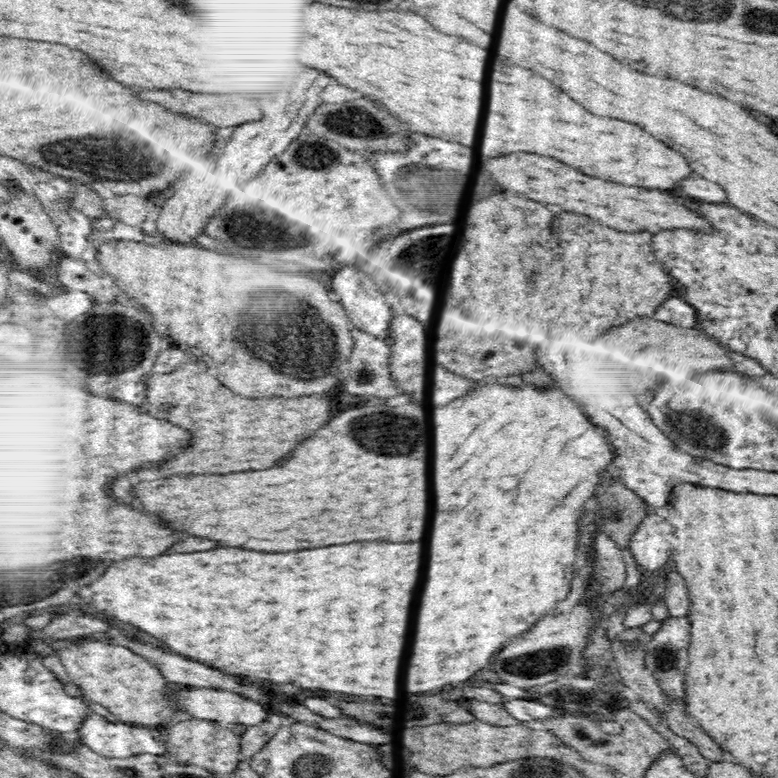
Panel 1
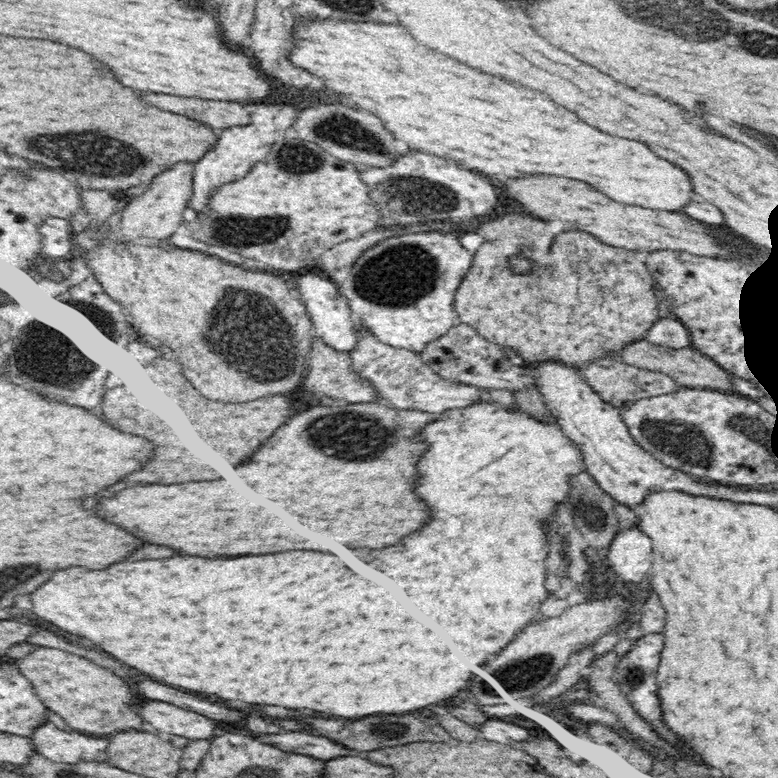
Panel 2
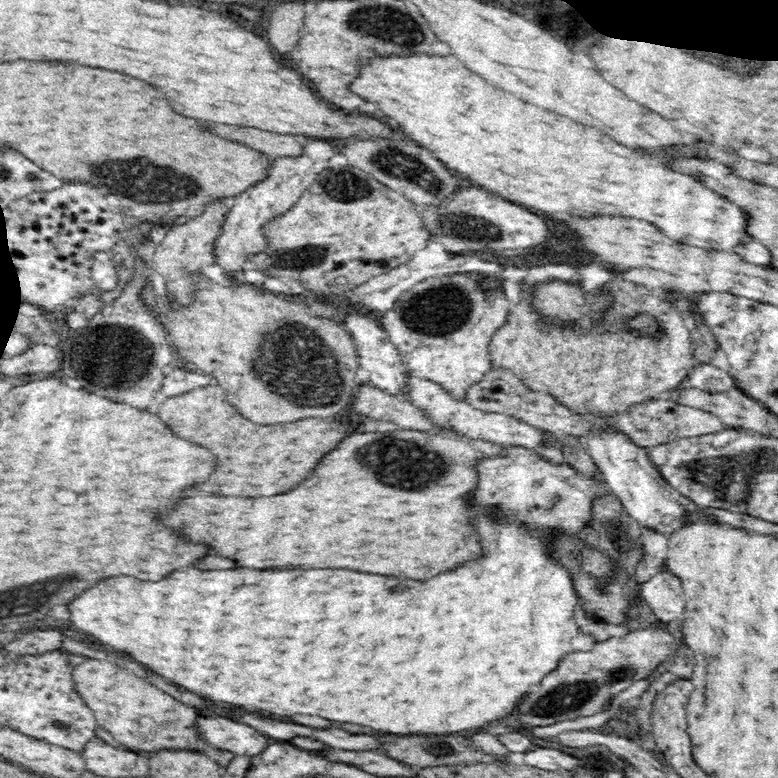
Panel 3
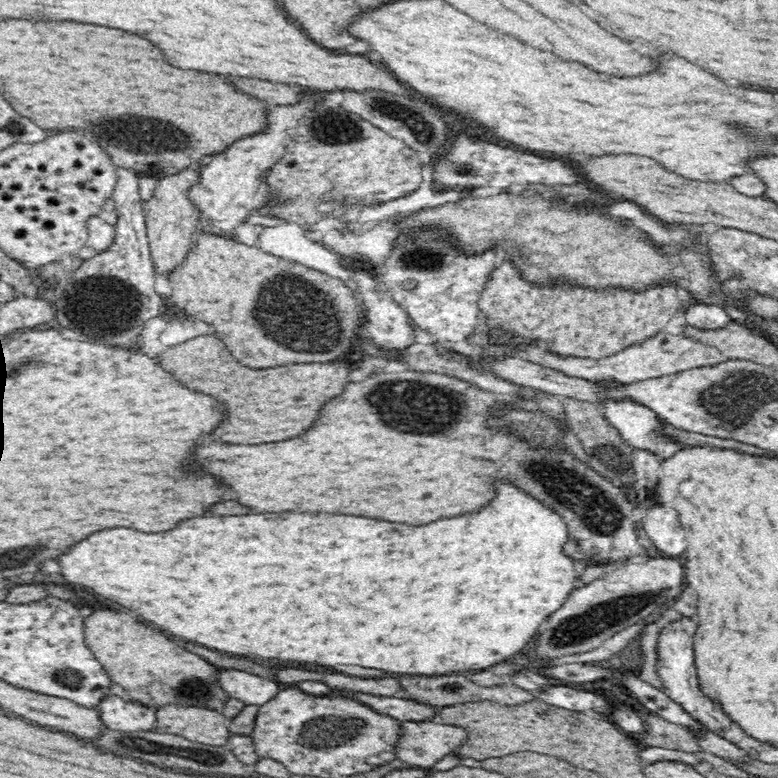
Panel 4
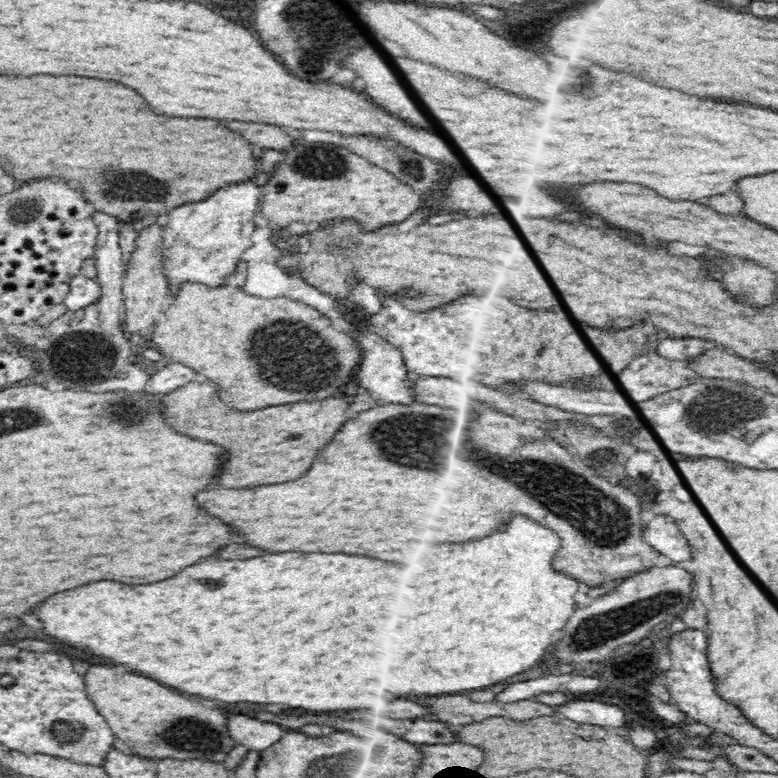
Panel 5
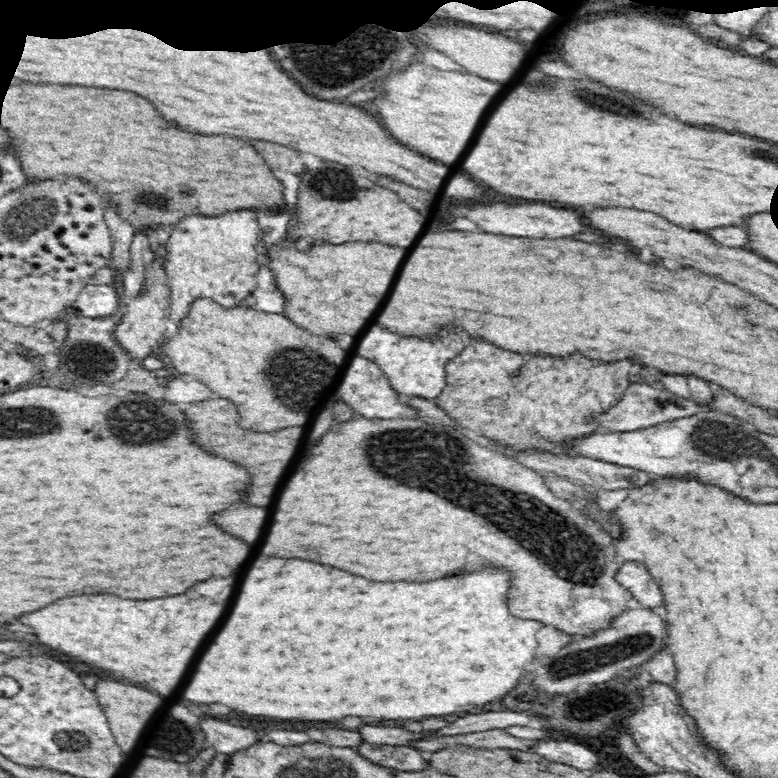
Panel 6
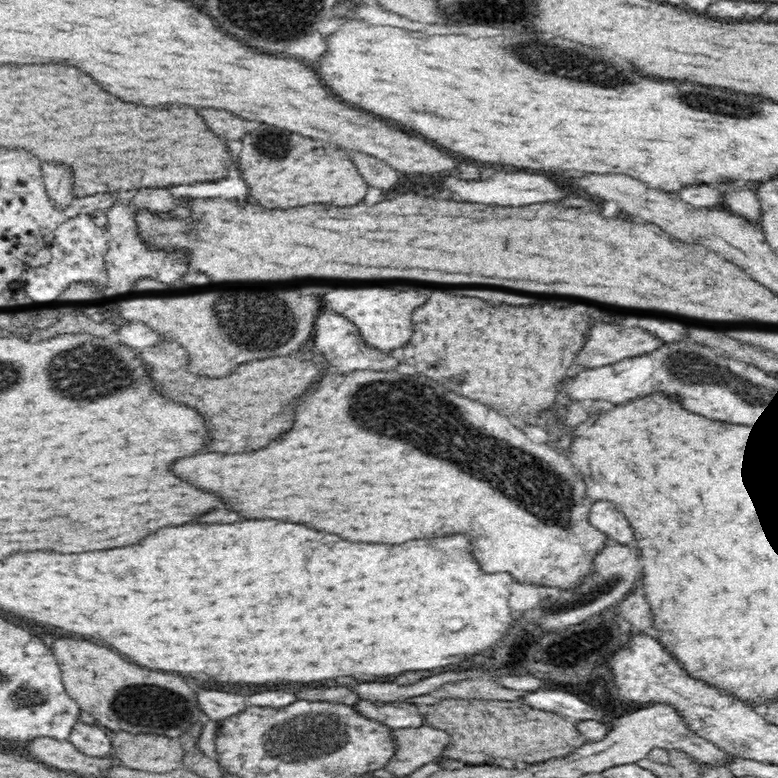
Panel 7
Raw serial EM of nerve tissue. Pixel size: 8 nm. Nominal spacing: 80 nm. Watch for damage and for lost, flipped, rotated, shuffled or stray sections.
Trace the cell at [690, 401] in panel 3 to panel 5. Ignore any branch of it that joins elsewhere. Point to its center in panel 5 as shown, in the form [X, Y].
[714, 364]

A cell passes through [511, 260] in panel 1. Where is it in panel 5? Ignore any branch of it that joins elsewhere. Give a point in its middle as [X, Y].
[509, 344]

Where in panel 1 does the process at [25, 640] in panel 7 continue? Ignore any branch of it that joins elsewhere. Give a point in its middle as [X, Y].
[12, 677]

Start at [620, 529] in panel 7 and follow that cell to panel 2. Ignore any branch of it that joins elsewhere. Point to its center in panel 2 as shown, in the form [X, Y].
[630, 555]

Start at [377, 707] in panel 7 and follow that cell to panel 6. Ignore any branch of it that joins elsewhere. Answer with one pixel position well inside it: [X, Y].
[397, 758]

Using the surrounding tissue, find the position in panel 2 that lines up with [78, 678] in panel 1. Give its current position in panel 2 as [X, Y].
[23, 682]

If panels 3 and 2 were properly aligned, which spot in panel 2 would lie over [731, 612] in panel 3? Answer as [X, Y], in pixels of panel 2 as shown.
[701, 570]

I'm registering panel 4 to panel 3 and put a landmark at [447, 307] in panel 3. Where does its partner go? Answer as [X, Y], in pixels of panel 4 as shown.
[436, 248]

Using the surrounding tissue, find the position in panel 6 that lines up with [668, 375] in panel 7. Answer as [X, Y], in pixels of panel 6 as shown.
[705, 446]

